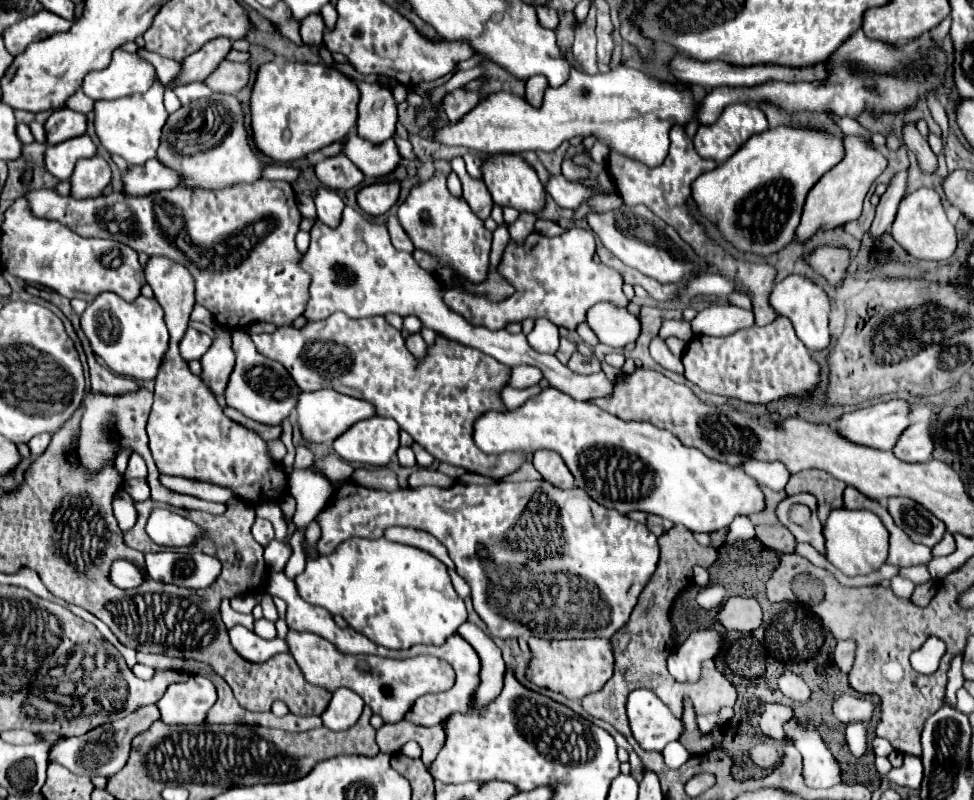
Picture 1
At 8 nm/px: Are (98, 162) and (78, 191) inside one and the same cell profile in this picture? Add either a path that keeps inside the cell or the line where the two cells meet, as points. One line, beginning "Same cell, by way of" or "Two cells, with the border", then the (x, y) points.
Same cell, by way of (87, 165)

